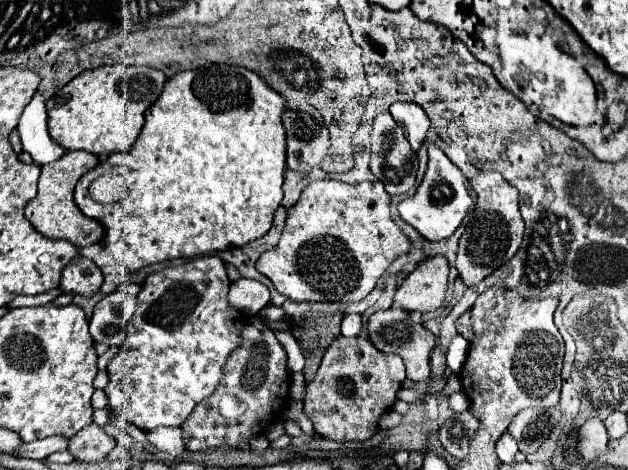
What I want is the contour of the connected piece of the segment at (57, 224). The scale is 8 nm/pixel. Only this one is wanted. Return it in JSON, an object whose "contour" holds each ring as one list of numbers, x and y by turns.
{"contour":[[66,151,64,159,42,167,42,175,38,181,38,197,34,197,26,205,26,219,36,227,36,231,40,231,44,237,50,237,50,239,66,239,80,249,86,245,98,243,102,239,104,227,96,219,88,219,78,209,72,197,78,179,90,169,94,169,98,163,100,159,88,151]]}

